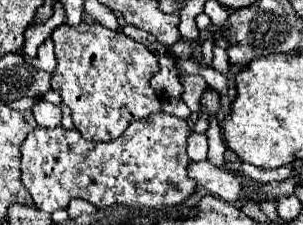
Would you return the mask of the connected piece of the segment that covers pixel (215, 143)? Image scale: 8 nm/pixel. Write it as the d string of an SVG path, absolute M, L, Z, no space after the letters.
M216 116L210 118L210 130L206 130L206 136L208 136L208 160L214 164L214 166L222 166L224 164L224 152L226 152L226 146L222 142L222 134L220 134L220 126L218 126L218 120Z

